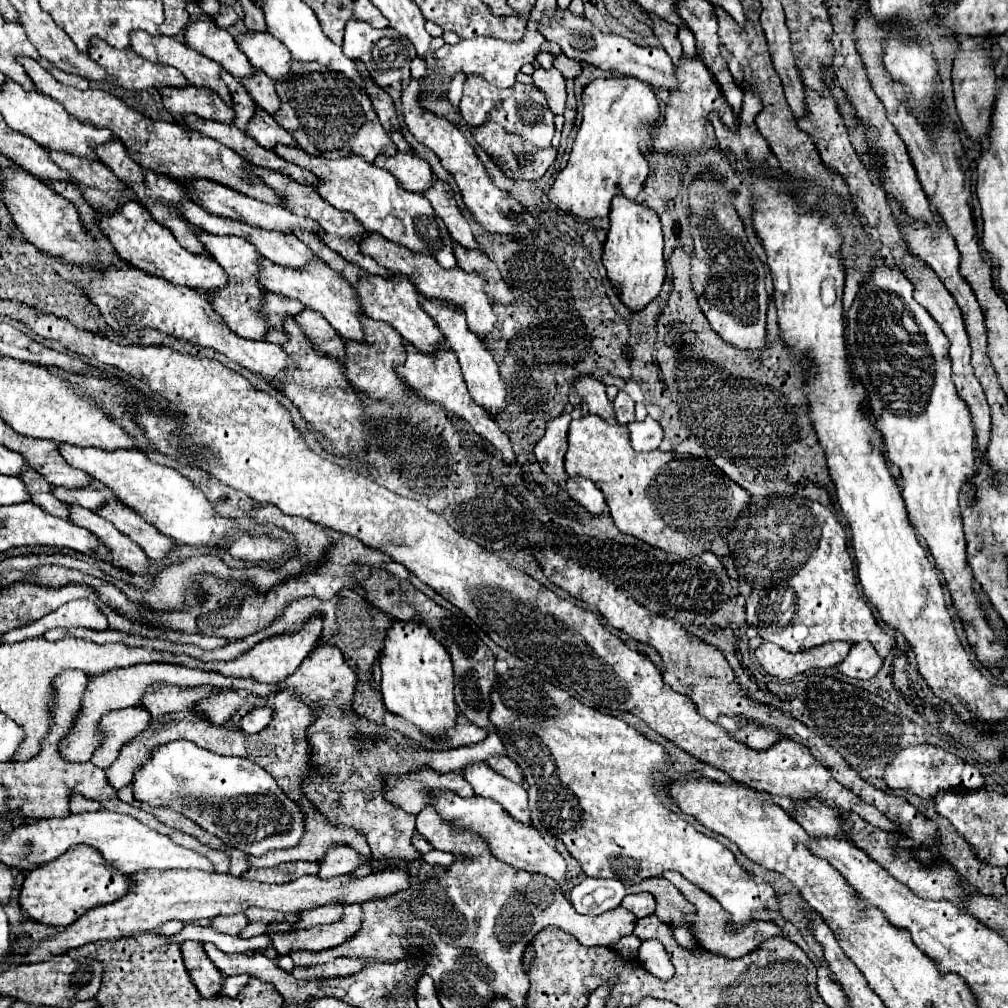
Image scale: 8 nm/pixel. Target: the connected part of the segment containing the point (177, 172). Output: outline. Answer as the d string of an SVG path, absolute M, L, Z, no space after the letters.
M20 58L20 62L42 94L64 104L68 114L72 114L74 118L78 118L86 124L92 124L96 128L110 128L114 132L114 136L126 144L126 148L132 152L132 156L136 156L136 160L140 160L140 164L144 164L144 168L152 168L154 172L160 172L160 174L170 174L172 178L186 182L186 184L190 184L198 178L214 180L222 186L228 186L236 192L242 192L242 194L262 200L266 204L284 206L284 196L280 196L280 192L270 188L262 178L252 174L250 162L246 162L242 156L238 156L230 148L218 144L216 140L212 140L200 132L184 132L184 128L180 128L178 124L150 120L144 114L130 108L124 100L116 98L114 94L110 94L106 90L98 90L98 88L76 90L72 86L64 86L58 80L54 80L52 74L46 68L42 68L36 60Z

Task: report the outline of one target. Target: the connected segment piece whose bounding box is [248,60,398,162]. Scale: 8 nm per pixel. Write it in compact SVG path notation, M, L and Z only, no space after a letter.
M294 60L292 78L276 82L276 88L282 100L282 108L274 116L276 120L258 108L252 124L248 124L248 134L260 146L270 150L276 144L300 146L304 152L320 158L344 158L356 154L368 162L372 162L378 154L394 156L398 152L380 124L368 94L360 92L360 88L356 88L356 84L352 84L346 76L328 72L328 68L320 68L320 64L300 64Z

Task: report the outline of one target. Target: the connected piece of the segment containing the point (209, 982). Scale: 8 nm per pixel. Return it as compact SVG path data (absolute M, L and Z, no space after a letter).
M186 940L186 942L182 942L180 948L182 948L182 956L184 956L184 964L188 968L188 974L192 976L192 982L196 984L198 992L204 998L216 996L216 992L220 992L226 976L206 956L200 942Z

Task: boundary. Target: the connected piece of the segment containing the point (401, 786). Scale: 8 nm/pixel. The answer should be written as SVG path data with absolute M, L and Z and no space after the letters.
M420 770L416 774L400 776L388 782L388 802L404 808L410 814L418 814L430 804L430 794L438 790L450 790L458 796L472 796L474 790L462 772L450 772L440 776L432 770Z

